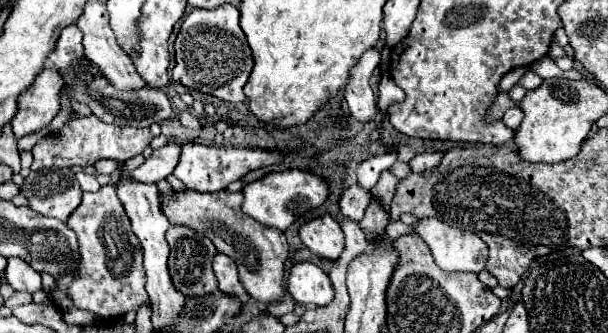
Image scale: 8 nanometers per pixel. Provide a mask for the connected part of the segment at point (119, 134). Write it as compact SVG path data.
M75 116L69 120L63 130L55 138L41 138L31 154L33 154L33 164L31 170L41 170L41 168L73 168L73 166L89 166L95 164L101 158L113 158L119 162L125 162L127 158L133 158L145 150L151 142L151 132L149 128L129 128L129 126L107 126L105 122L99 122L95 116Z

